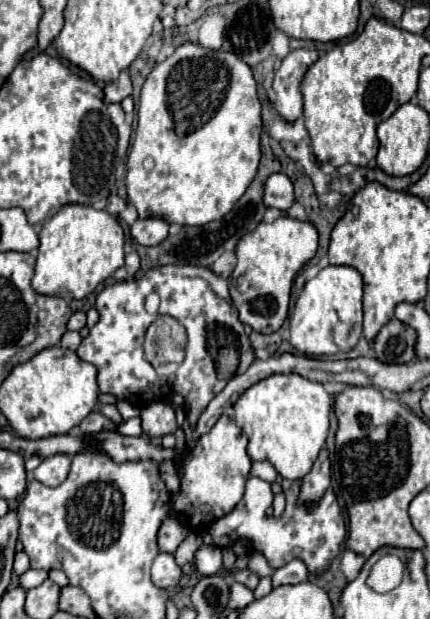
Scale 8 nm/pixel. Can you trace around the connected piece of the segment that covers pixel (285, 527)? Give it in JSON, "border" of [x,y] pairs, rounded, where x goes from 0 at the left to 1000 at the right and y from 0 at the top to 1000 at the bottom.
{"border":[[[577,771],[563,809],[549,816],[540,829],[521,832],[512,842],[488,848],[488,855],[474,861],[474,874],[484,877],[488,864],[488,874],[502,884],[530,884],[553,871],[572,871],[591,890],[614,893],[628,916],[637,919],[665,913],[679,903],[702,903],[716,913],[721,926],[753,922],[767,913],[767,906],[786,897],[791,877],[805,868],[805,845],[772,790],[758,793],[744,813],[702,819],[693,813],[693,787],[698,780],[684,777],[679,787],[665,793],[665,826],[656,835],[642,838],[619,832],[619,822],[633,816],[628,780],[609,777],[605,771]]]}

